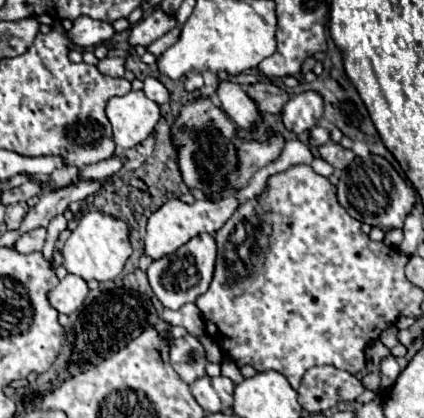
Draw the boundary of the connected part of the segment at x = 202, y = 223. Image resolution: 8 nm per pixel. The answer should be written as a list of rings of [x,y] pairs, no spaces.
[[[294,139],[294,141],[288,141],[288,143],[284,145],[284,149],[282,149],[282,153],[280,153],[280,157],[278,157],[276,161],[272,161],[272,163],[264,165],[260,171],[256,171],[246,187],[232,191],[232,193],[226,195],[224,199],[218,199],[218,201],[198,199],[194,205],[186,205],[186,203],[182,203],[182,201],[178,201],[178,199],[172,199],[172,201],[164,203],[164,205],[162,205],[156,213],[152,213],[150,219],[148,219],[148,227],[146,227],[146,229],[148,229],[148,233],[146,233],[146,255],[150,255],[152,259],[160,259],[160,257],[164,257],[164,255],[170,255],[170,253],[178,251],[182,245],[186,245],[192,237],[196,237],[196,235],[200,235],[200,233],[214,235],[214,233],[232,217],[232,213],[236,211],[238,205],[242,205],[244,201],[252,199],[252,197],[260,197],[260,195],[264,193],[266,181],[268,181],[272,175],[276,175],[276,173],[280,173],[280,171],[286,171],[288,167],[292,167],[292,165],[296,165],[296,163],[308,163],[308,165],[310,165],[312,159],[314,159],[314,157],[312,157],[310,149],[308,149],[302,141]]]

